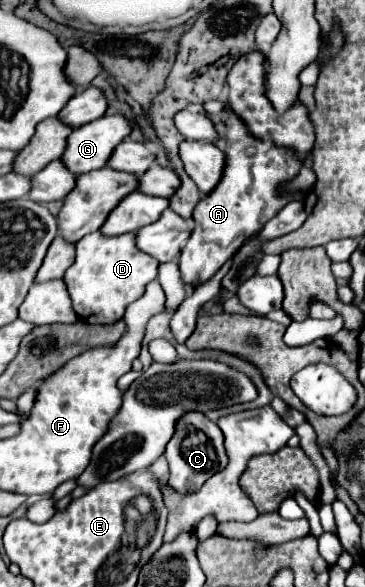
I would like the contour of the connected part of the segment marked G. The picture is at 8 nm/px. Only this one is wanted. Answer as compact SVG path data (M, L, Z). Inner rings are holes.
M107 114L79 126L67 138L67 152L61 160L69 172L87 174L107 164L115 146L131 132L131 124L121 114Z

